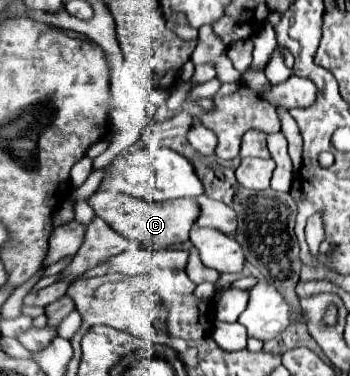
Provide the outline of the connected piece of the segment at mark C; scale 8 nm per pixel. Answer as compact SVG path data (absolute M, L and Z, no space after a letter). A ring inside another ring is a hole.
M96 191L88 199L90 205L94 207L94 213L102 217L116 233L124 235L126 239L140 241L144 247L150 247L150 249L164 249L170 245L186 243L190 229L196 227L196 221L200 217L200 205L196 199L148 203L144 199L104 199L104 197L124 197L124 193Z

